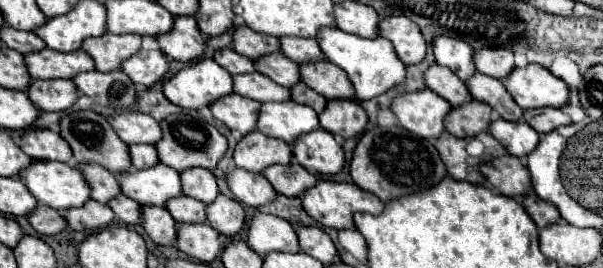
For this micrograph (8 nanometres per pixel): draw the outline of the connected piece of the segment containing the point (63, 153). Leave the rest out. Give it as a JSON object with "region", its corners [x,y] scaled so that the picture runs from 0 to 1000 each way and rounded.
{"region":[[[48,481],[35,519],[35,556],[58,601],[118,601],[121,586],[114,534],[81,481]]]}

